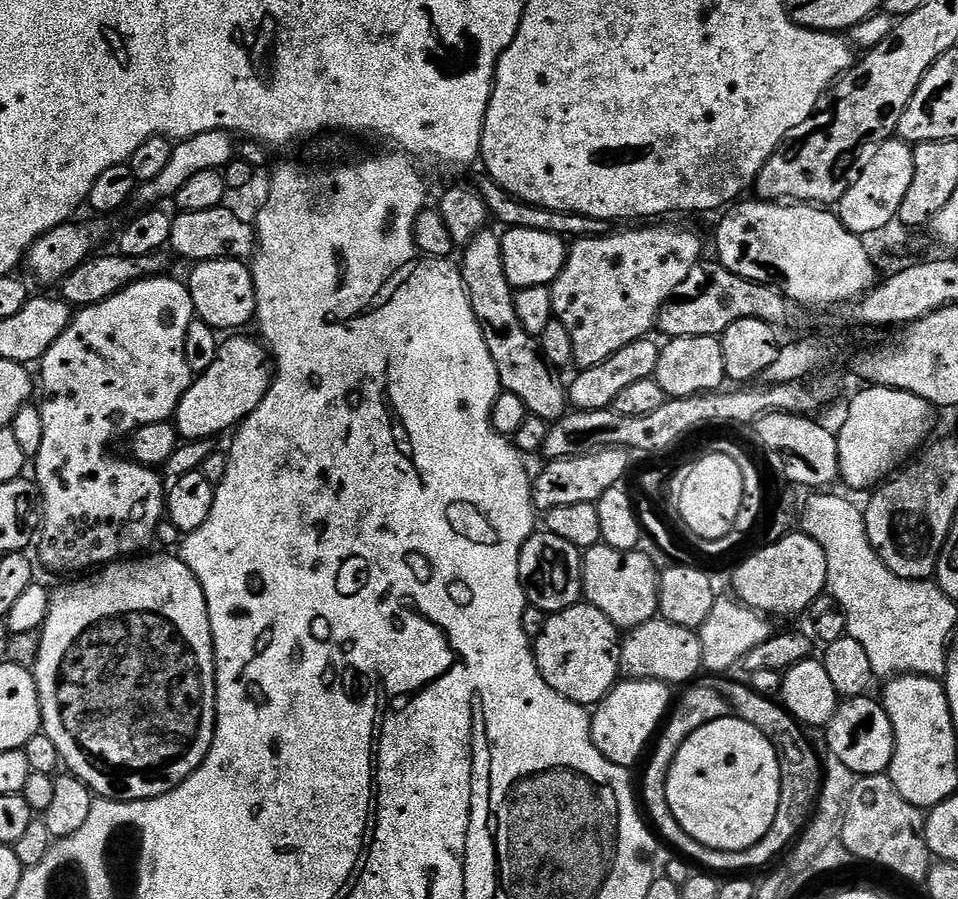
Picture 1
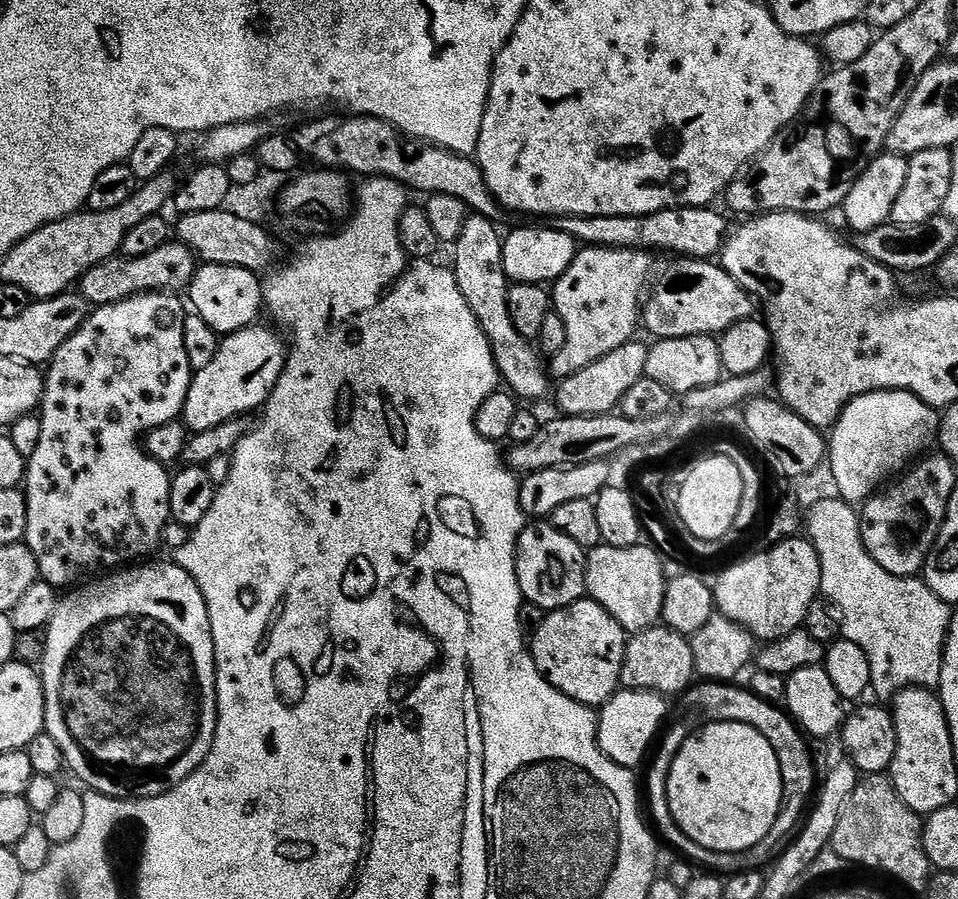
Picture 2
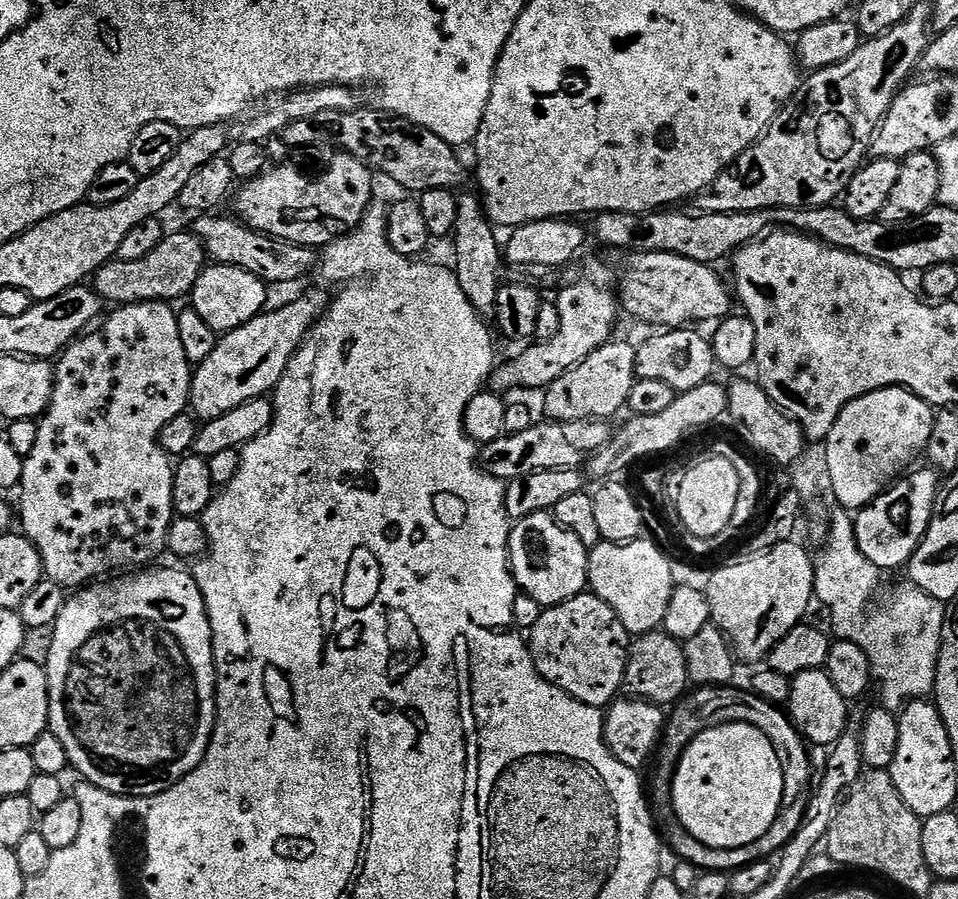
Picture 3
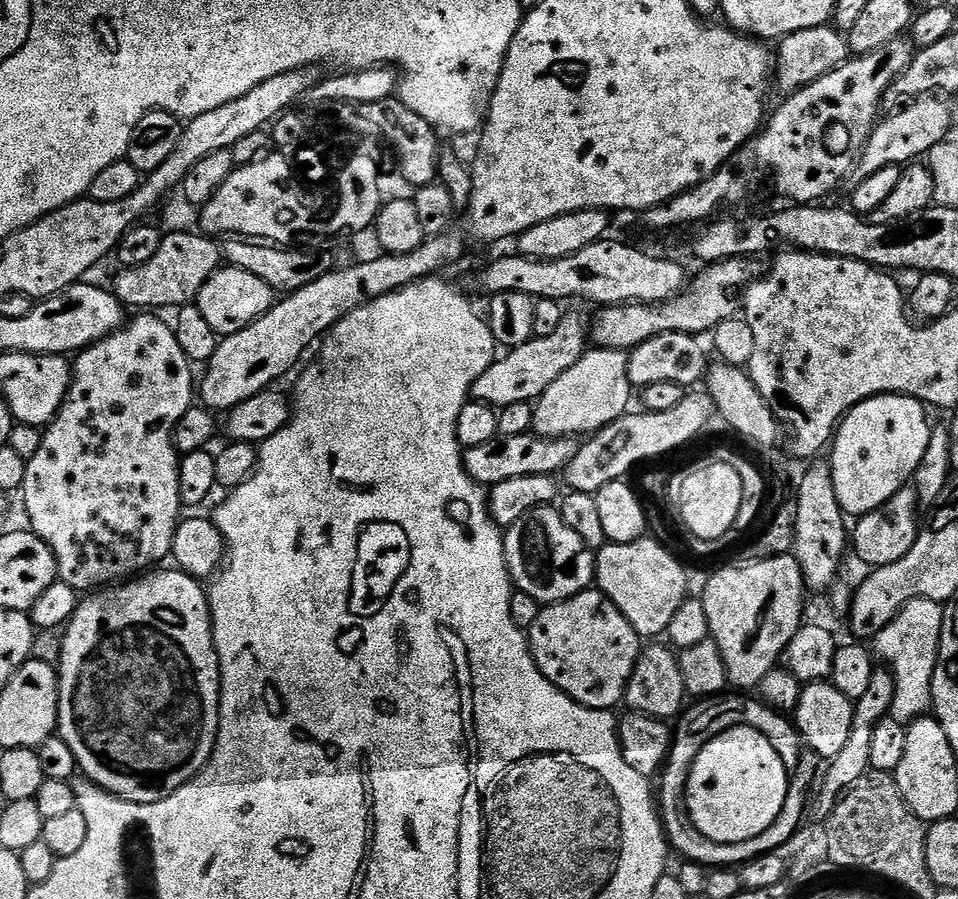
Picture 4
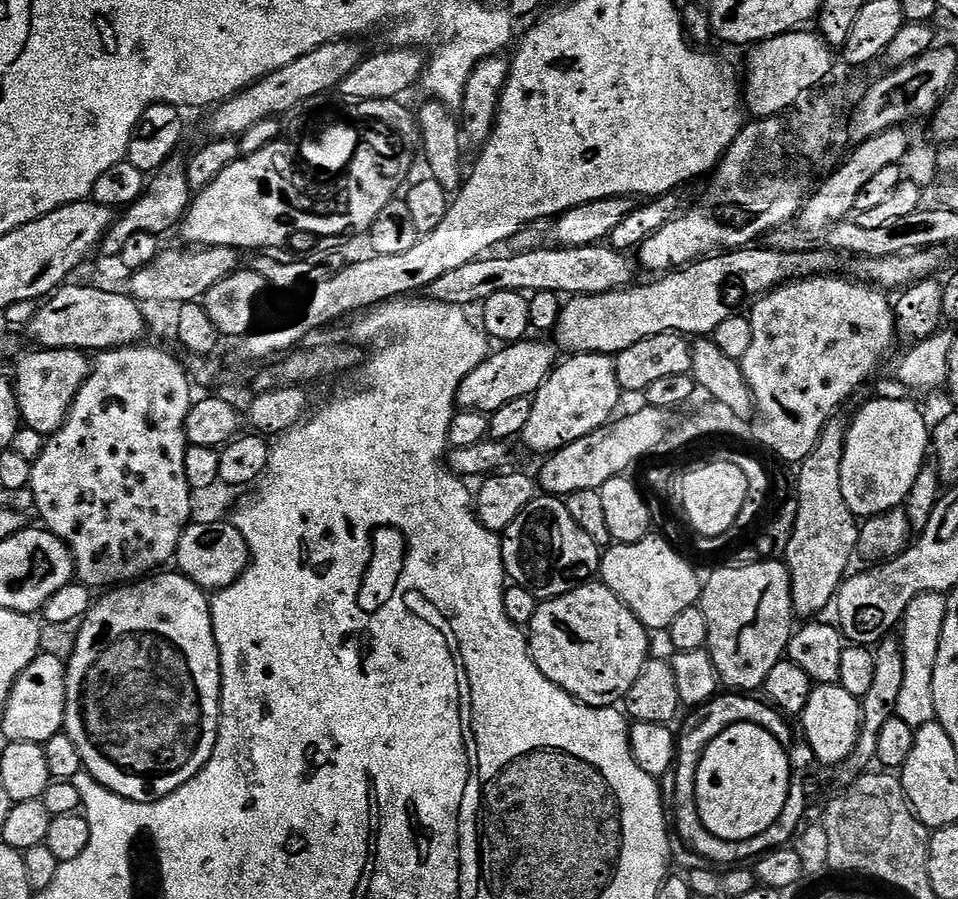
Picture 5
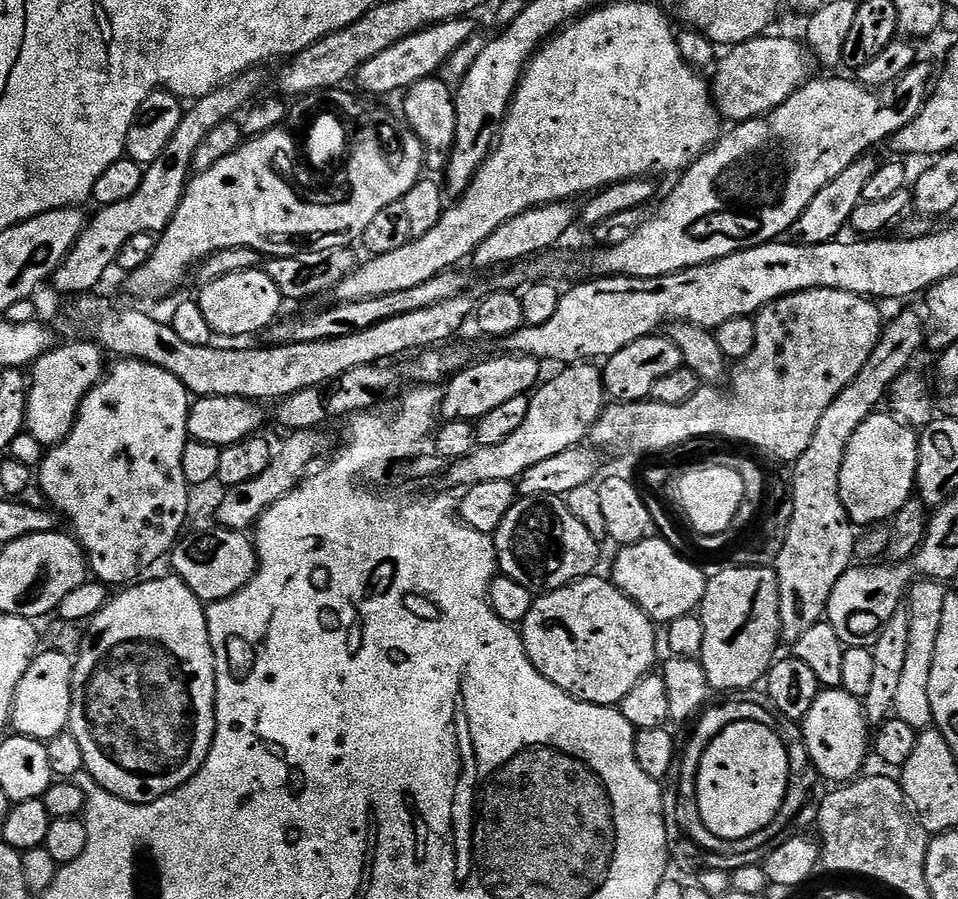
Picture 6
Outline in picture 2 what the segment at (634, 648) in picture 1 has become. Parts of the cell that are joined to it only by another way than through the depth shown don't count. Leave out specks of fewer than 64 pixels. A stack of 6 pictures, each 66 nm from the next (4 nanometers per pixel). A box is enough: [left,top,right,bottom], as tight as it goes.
[620,626,697,698]

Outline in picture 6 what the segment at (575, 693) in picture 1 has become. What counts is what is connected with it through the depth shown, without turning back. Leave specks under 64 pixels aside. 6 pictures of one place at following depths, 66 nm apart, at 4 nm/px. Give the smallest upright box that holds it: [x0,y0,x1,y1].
[522,574,658,706]

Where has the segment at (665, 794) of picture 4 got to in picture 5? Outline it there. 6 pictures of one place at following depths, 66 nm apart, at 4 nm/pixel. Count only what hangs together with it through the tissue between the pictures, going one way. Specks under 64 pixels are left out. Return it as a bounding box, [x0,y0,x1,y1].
[670,727,752,866]

